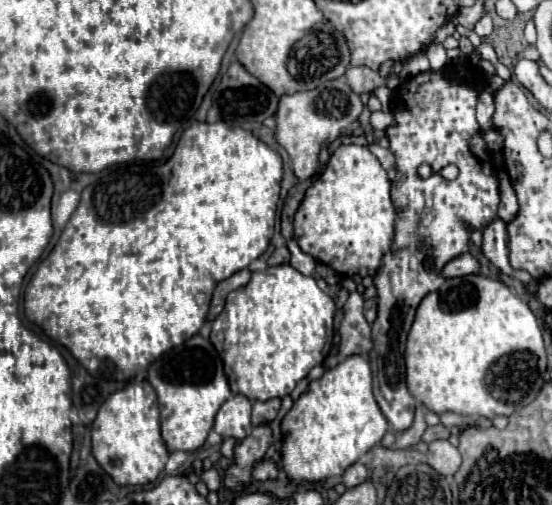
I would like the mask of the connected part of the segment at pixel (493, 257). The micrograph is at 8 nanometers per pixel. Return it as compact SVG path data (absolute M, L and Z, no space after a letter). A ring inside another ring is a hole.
M492 219L482 229L482 253L490 259L502 273L513 276L524 284L531 284L534 278L526 271L514 270L508 263L508 231L502 219Z

